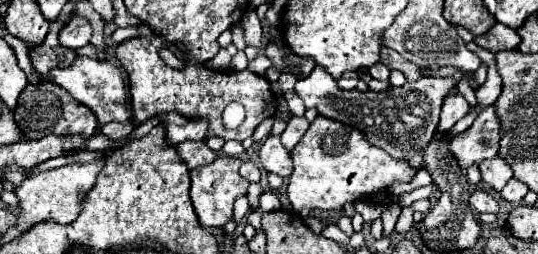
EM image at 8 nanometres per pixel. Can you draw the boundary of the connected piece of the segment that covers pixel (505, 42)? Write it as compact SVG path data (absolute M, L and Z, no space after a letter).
M495 23L485 35L479 35L473 39L473 43L477 43L479 47L487 49L487 51L505 51L505 49L515 49L519 45L519 37L513 29L501 25L501 23Z

